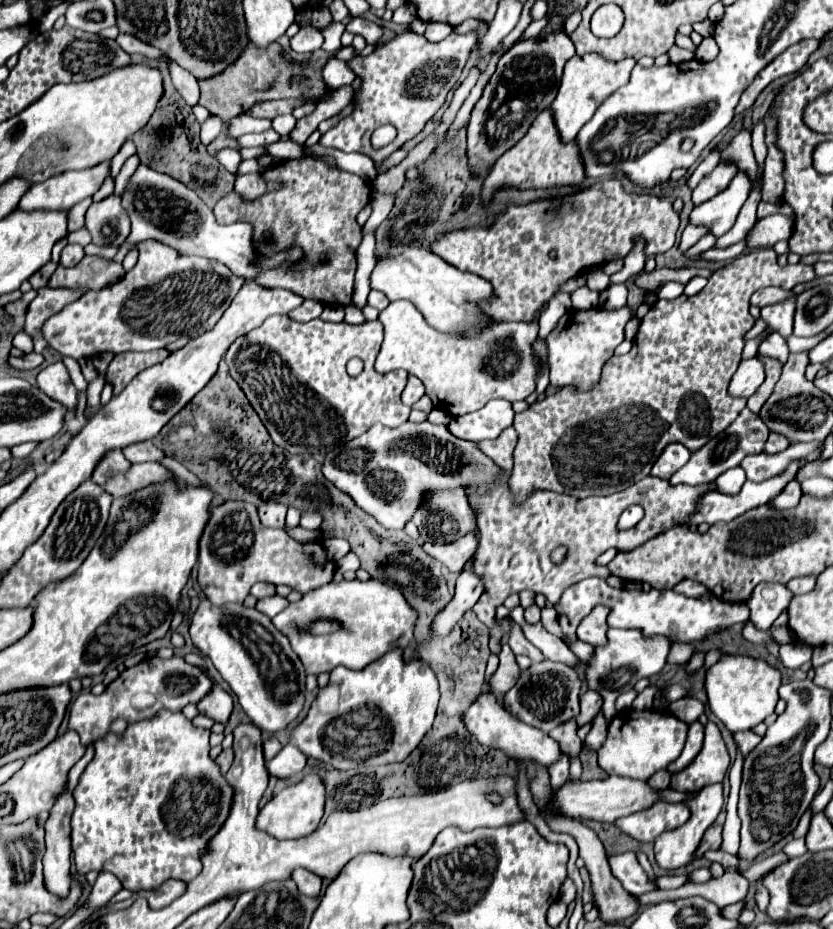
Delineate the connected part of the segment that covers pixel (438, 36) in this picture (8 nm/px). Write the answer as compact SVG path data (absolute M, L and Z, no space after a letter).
M428 24L428 40L432 40L432 42L444 40L450 32L452 32L452 26L446 26L446 24Z

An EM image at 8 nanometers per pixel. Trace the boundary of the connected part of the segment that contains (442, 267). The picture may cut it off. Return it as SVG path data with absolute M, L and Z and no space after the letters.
M408 248L398 256L376 256L370 288L386 294L388 300L410 300L420 312L424 312L426 322L440 332L474 330L482 320L490 320L476 304L490 296L492 286L480 276L450 266L426 248Z

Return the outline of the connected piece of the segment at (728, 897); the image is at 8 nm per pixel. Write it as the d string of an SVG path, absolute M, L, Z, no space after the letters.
M724 872L722 878L712 878L706 884L684 884L676 890L656 890L644 896L638 896L638 904L656 904L662 900L676 900L676 898L690 898L690 896L702 896L714 902L718 908L726 908L730 904L740 902L748 892L750 882L740 876L740 872Z

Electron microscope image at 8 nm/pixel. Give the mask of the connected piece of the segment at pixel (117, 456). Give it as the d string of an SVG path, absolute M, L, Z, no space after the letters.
M112 450L112 452L108 452L108 456L104 456L104 460L100 460L100 464L96 466L96 472L92 472L90 480L102 486L114 470L116 472L124 472L128 466L130 466L130 462L122 456L122 452L120 450Z

